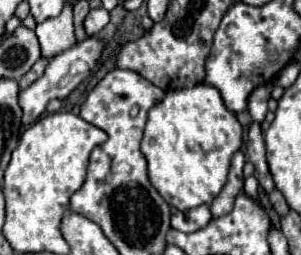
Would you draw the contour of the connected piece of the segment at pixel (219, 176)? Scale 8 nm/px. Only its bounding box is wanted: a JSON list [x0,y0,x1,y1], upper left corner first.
[141,83,243,211]

